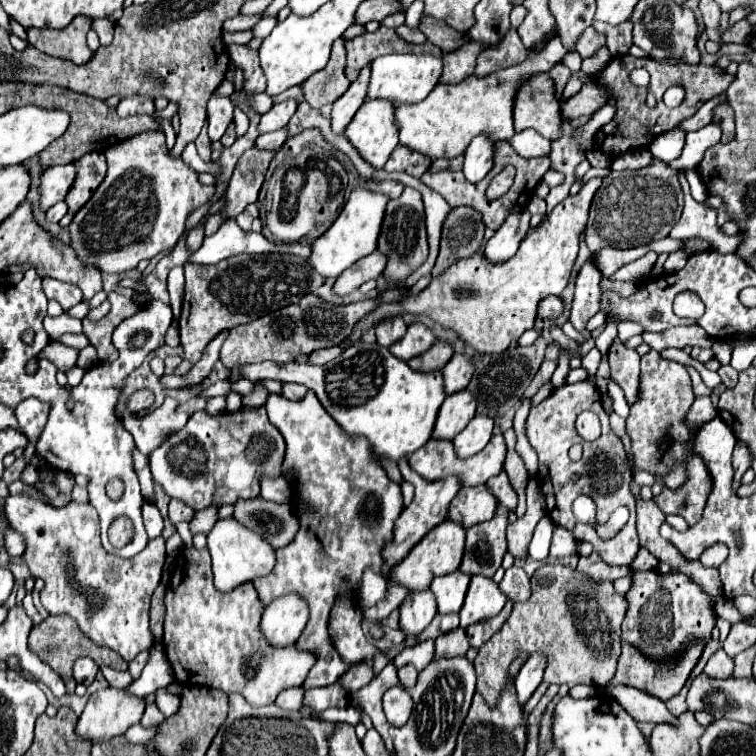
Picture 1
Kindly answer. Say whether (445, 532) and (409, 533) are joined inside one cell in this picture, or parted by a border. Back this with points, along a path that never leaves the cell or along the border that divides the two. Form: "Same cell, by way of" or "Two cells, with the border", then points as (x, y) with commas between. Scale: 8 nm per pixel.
Two cells, with the border (388, 579), (392, 565), (406, 557), (414, 545), (417, 545), (434, 527), (440, 525), (447, 518)

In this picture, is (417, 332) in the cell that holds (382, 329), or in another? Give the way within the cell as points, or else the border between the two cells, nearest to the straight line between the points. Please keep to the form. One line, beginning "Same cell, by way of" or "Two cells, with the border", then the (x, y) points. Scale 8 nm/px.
Two cells, with the border (389, 348), (392, 347), (392, 345), (395, 345), (398, 341), (402, 340), (402, 337), (404, 337), (404, 335), (406, 334), (407, 326)

